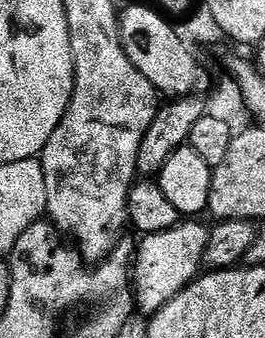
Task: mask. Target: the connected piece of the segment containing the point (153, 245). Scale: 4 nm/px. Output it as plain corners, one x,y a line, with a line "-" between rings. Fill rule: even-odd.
187,219
169,231
148,233
142,238
133,262
133,288
140,310
144,309
147,315
155,314
200,276
210,234
210,228
199,219

